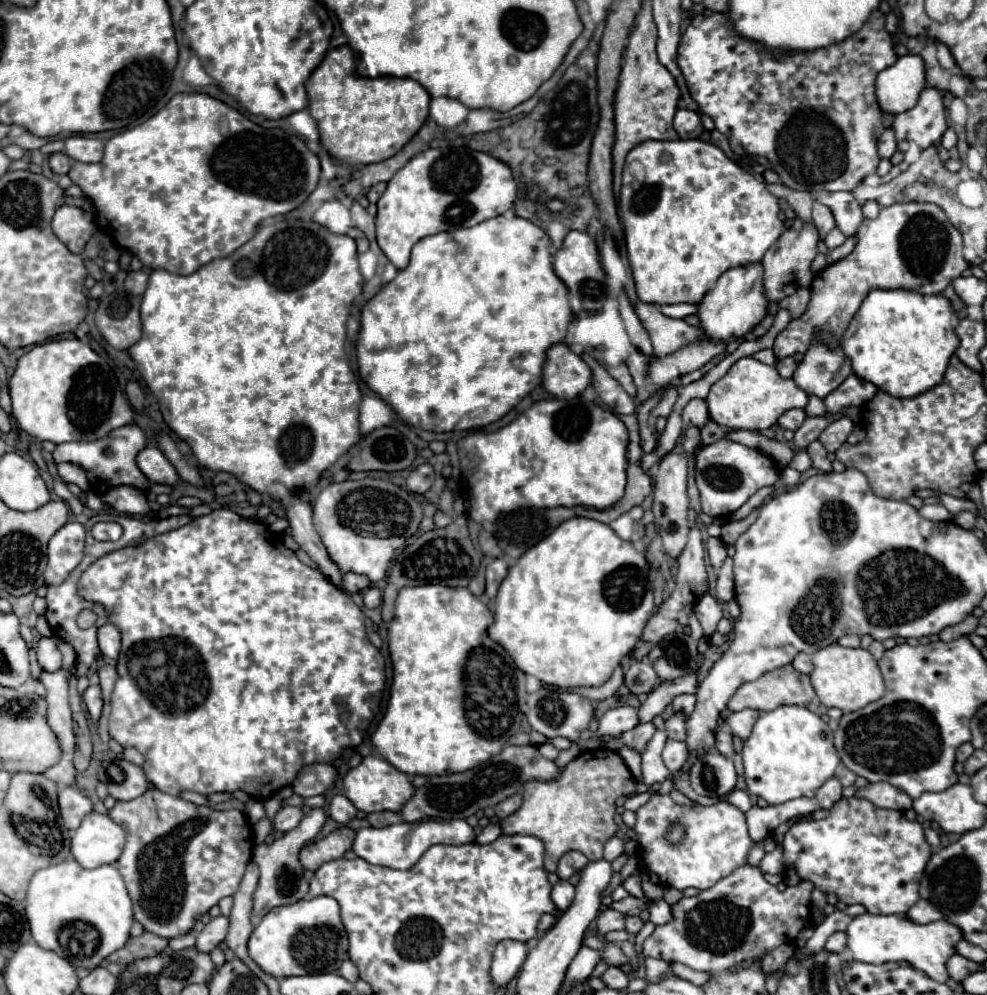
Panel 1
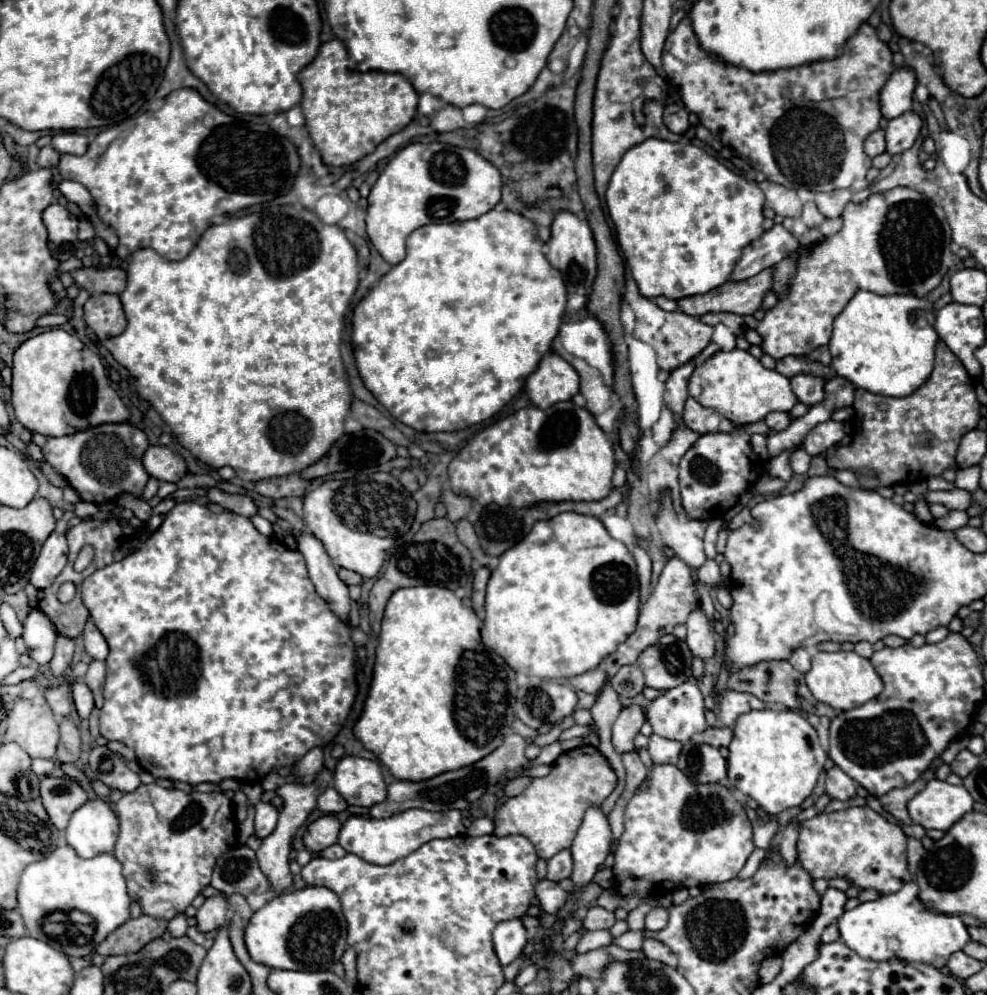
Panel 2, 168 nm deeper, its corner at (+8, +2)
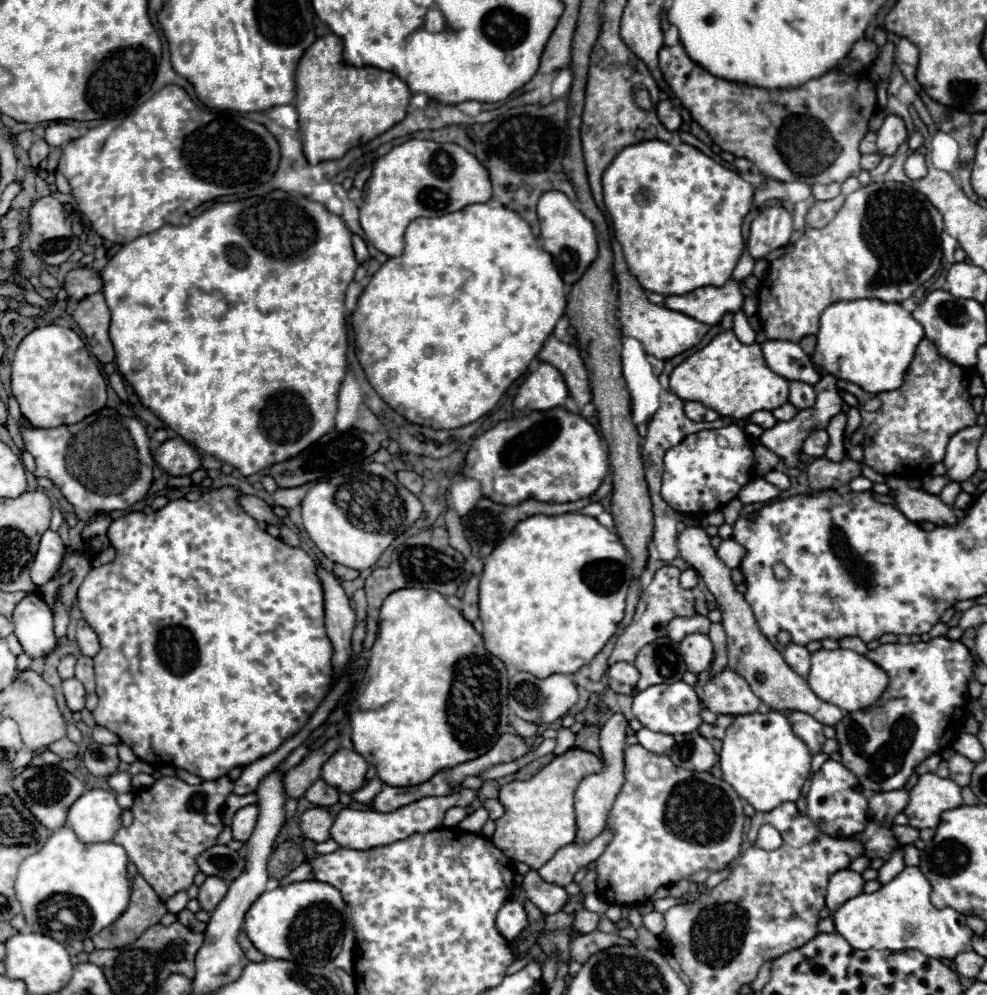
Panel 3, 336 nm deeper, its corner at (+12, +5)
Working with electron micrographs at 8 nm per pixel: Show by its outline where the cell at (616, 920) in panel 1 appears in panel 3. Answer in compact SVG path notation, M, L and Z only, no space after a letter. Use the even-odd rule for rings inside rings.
M579 910L575 912L575 920L573 920L573 928L577 928L581 934L587 934L587 932L593 932L599 924L599 914L591 912L591 910Z

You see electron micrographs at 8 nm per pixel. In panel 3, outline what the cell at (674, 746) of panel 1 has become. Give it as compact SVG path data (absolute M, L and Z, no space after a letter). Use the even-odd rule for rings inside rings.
M641 728L637 732L637 738L639 738L639 744L645 750L653 752L653 754L669 754L673 750L673 744L675 744L673 736L661 734L661 732L653 732L649 728Z

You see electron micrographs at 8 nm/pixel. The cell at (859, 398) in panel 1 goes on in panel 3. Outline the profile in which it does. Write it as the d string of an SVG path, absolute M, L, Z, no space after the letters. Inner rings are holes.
M823 374L823 378L815 384L815 390L821 390L817 392L817 402L813 408L807 408L807 410L799 410L797 416L789 422L777 422L777 426L765 430L759 438L771 452L775 452L779 458L785 460L787 466L795 466L799 462L799 452L801 452L801 446L799 442L805 440L805 436L809 436L809 432L813 432L815 428L825 428L829 424L829 420L841 412L841 406L843 406L843 400L839 396L839 390L837 390L837 378L833 374Z

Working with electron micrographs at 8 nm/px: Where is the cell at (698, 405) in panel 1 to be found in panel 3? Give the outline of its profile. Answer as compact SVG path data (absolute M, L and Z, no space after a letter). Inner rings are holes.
M685 402L685 414L693 422L713 422L719 418L719 414L715 410L703 406L701 402Z

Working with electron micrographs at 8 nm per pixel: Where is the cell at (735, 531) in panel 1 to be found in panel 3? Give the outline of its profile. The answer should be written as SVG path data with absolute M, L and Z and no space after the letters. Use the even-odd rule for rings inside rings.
M731 500L729 504L725 504L725 506L723 506L725 522L727 522L729 526L733 526L733 524L735 524L735 520L741 516L741 508L743 508L743 504L741 504L739 500Z

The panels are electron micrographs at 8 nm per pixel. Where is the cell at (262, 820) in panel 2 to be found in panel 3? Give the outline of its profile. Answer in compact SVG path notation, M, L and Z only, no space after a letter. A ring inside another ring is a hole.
M255 804L241 808L241 810L235 814L233 824L231 824L231 828L233 828L233 838L235 838L235 840L241 840L241 842L247 842L249 836L253 834L253 828L255 828L257 820L259 820L259 808L257 808Z

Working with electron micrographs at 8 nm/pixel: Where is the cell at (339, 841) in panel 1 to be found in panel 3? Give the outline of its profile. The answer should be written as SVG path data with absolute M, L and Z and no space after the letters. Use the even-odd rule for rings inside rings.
M311 808L311 812L303 812L299 818L299 828L303 836L313 842L329 840L329 830L333 826L333 816L325 808Z

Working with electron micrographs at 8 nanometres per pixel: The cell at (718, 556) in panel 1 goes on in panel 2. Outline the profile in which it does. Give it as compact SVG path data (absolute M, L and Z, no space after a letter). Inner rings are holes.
M707 561L703 567L699 567L699 571L697 571L697 579L701 581L701 583L705 583L705 585L723 585L723 587L727 587L729 583L727 583L727 579L721 575L721 571L719 571L719 565L715 563L715 561Z

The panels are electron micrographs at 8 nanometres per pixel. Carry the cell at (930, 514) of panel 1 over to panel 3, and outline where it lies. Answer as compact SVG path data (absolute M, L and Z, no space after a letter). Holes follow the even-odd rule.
M951 482L951 484L947 484L947 486L943 488L943 492L939 494L939 498L941 498L947 506L953 506L953 502L955 502L955 498L957 498L959 492L961 492L961 486L959 486L957 482Z

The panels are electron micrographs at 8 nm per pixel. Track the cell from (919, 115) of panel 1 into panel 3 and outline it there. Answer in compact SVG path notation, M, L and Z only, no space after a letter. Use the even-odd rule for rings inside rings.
M889 114L883 122L883 126L877 132L877 148L879 154L895 154L897 148L907 142L907 128L901 116Z

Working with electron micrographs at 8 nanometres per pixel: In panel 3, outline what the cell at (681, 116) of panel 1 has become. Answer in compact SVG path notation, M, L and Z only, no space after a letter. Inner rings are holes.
M671 100L659 102L657 114L659 114L659 120L663 122L663 126L665 126L667 130L671 130L671 132L679 130L679 126L681 126L681 116L679 116L679 112L677 112L677 108L673 106Z

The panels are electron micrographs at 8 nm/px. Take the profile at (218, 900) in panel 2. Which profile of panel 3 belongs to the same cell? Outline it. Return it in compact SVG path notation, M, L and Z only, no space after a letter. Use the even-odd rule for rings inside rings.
M209 876L203 882L203 886L199 888L199 896L197 896L201 910L213 912L217 908L217 904L225 898L225 894L227 894L227 884L217 876Z

